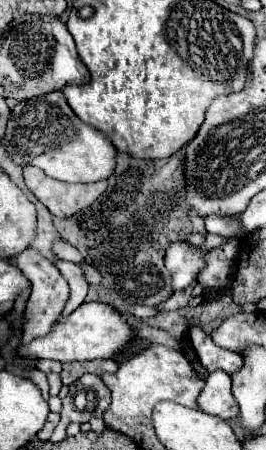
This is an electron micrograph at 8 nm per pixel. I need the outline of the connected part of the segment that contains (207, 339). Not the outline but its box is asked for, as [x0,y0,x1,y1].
[189,323,243,375]

